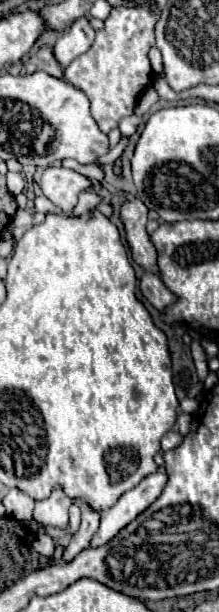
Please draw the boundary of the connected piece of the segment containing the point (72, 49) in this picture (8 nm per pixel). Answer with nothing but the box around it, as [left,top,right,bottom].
[52,18,94,68]

